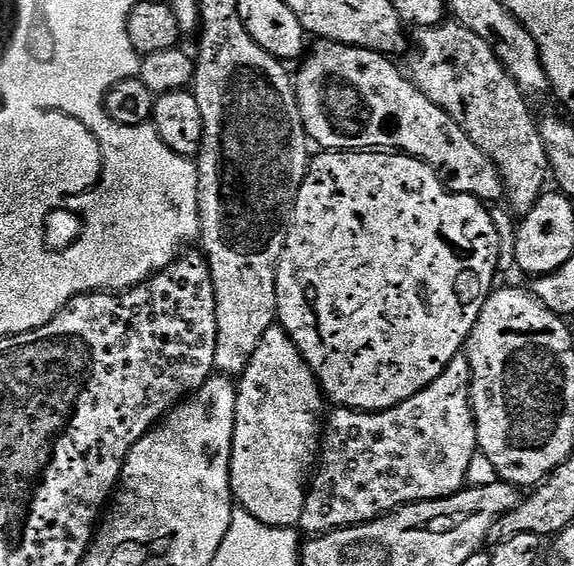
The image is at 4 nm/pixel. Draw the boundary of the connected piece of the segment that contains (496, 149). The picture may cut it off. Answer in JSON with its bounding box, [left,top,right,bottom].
[409,20,551,216]

